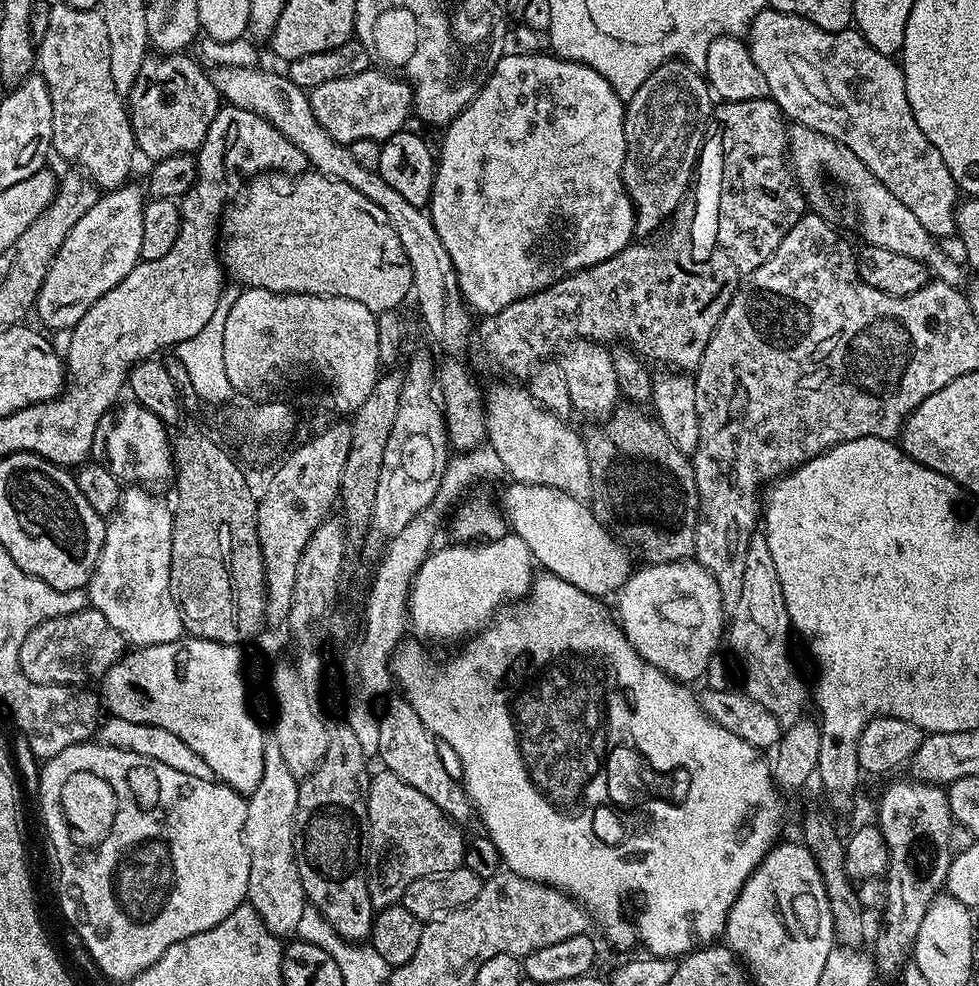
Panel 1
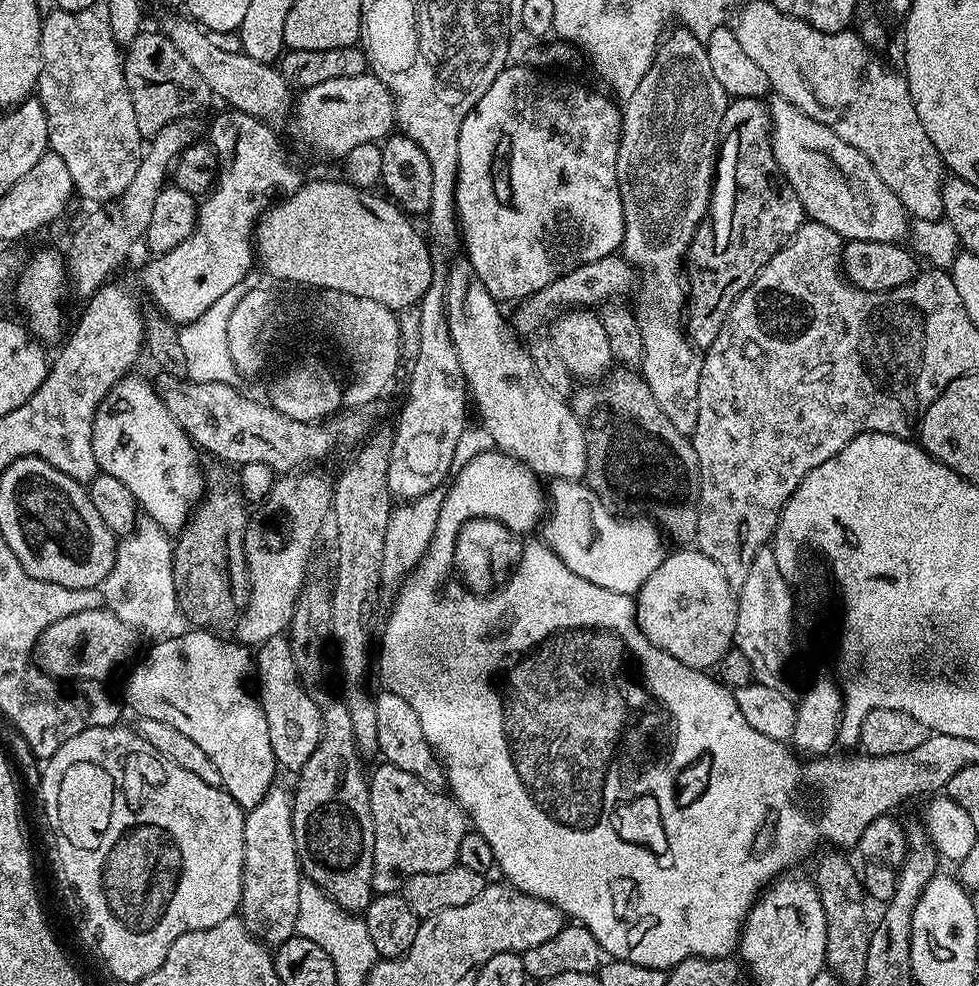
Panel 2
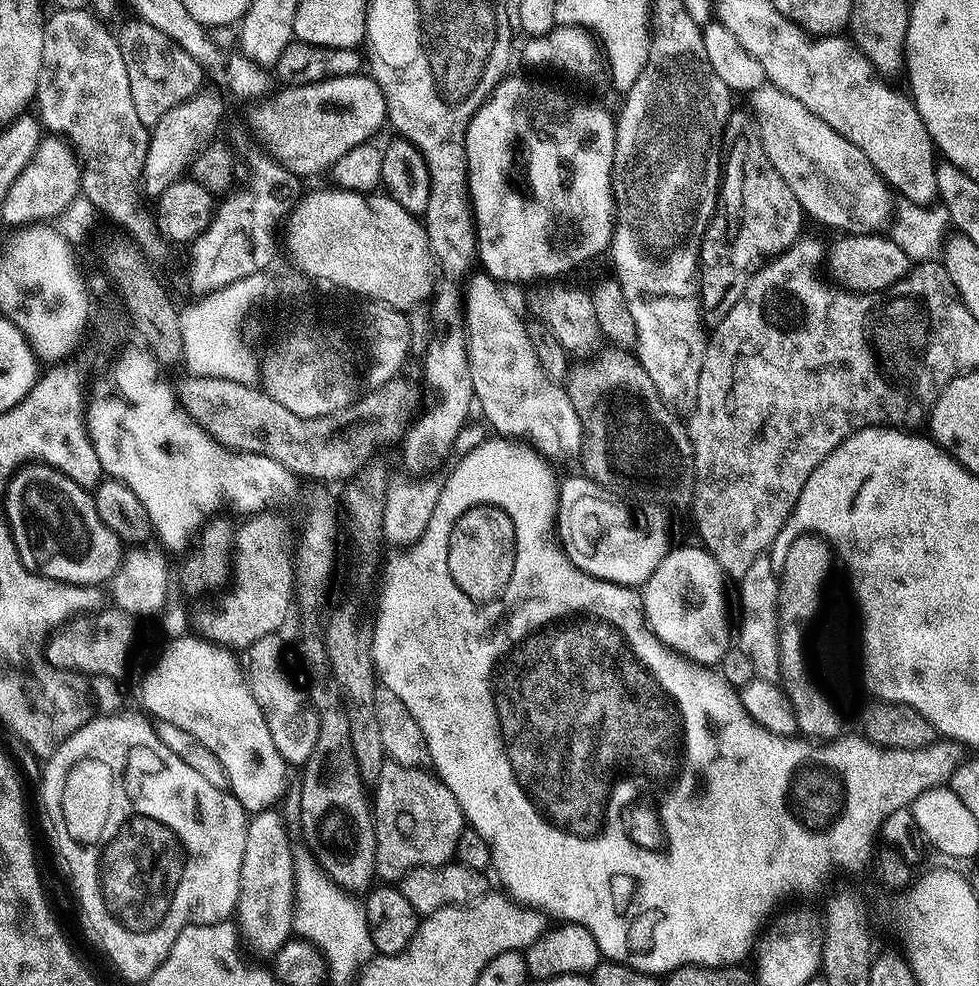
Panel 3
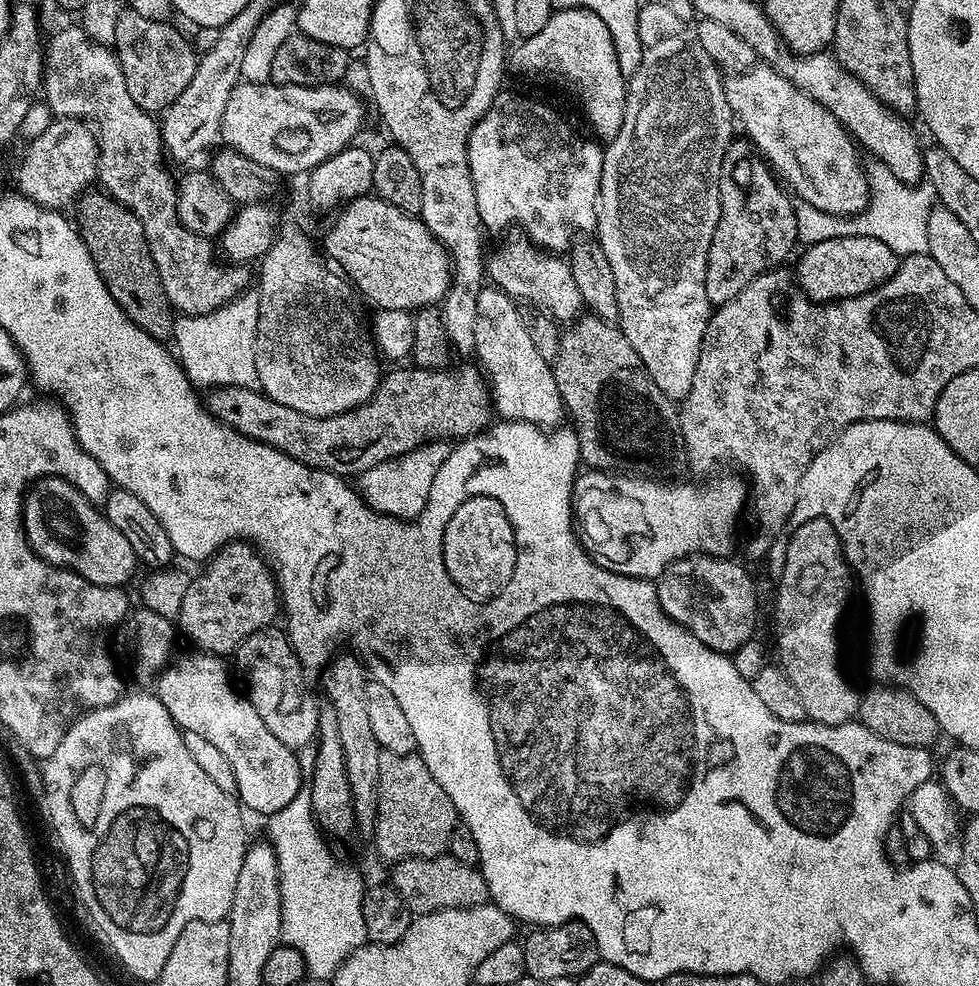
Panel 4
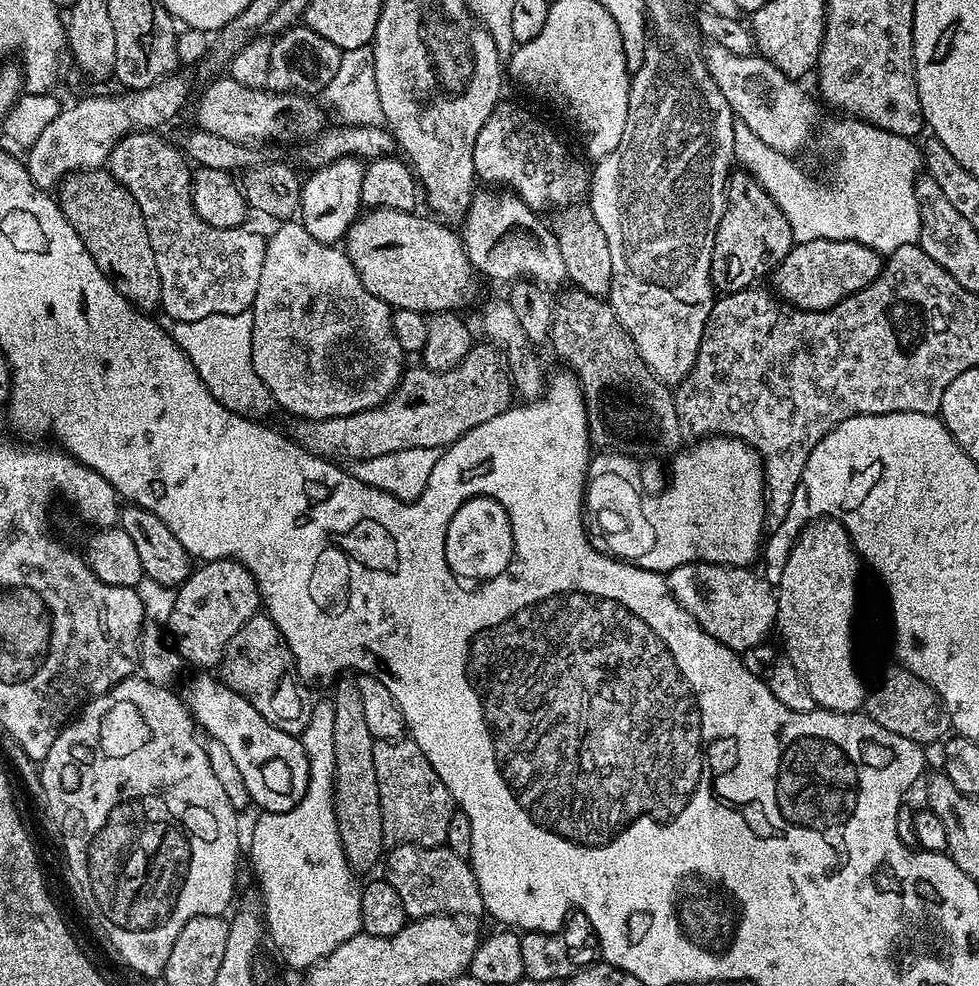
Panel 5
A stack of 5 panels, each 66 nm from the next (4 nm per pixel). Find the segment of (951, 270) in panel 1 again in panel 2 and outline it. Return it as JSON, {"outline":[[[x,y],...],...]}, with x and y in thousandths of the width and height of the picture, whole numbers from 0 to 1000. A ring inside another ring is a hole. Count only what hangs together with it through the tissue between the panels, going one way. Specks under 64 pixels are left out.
{"outline":[[[796,99],[783,102],[787,119],[789,156],[797,176],[815,197],[822,216],[839,232],[855,235],[863,244],[884,243],[913,247],[922,244],[930,231],[930,220],[921,205],[897,181],[897,172],[889,168],[889,160],[868,144],[860,144],[848,128],[831,124],[819,112]]]}

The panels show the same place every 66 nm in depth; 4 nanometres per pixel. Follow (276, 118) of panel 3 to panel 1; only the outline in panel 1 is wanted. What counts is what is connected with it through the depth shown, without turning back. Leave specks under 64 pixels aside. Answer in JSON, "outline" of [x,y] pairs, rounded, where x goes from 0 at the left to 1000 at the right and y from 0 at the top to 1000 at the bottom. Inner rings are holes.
{"outline":[[[384,72],[362,75],[362,79],[341,79],[341,83],[329,83],[329,87],[318,90],[321,120],[325,120],[325,124],[335,133],[337,140],[356,148],[367,142],[391,144],[416,127],[413,125],[416,124],[417,117],[420,119],[423,114],[421,86],[395,72]]]}

